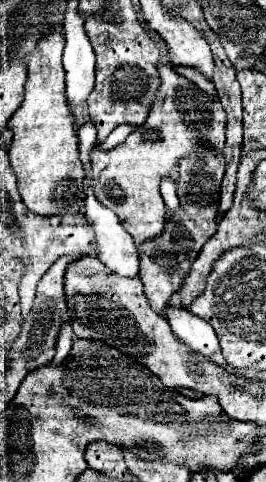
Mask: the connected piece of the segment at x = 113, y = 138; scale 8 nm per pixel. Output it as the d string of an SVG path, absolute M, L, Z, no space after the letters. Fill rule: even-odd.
M120 125L119 127L116 127L103 141L103 143L99 143L99 149L101 151L109 151L109 149L113 149L117 145L124 142L124 138L127 137L133 129L135 129L135 126L132 125Z

